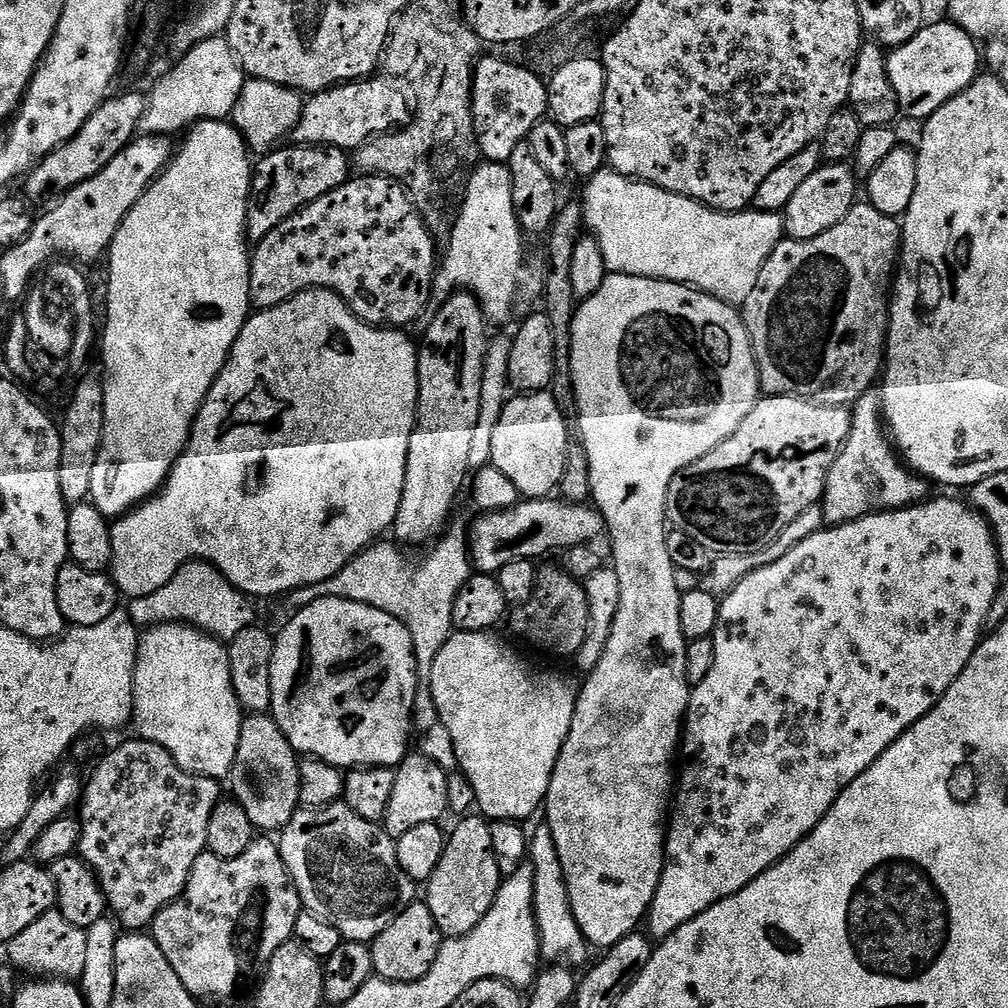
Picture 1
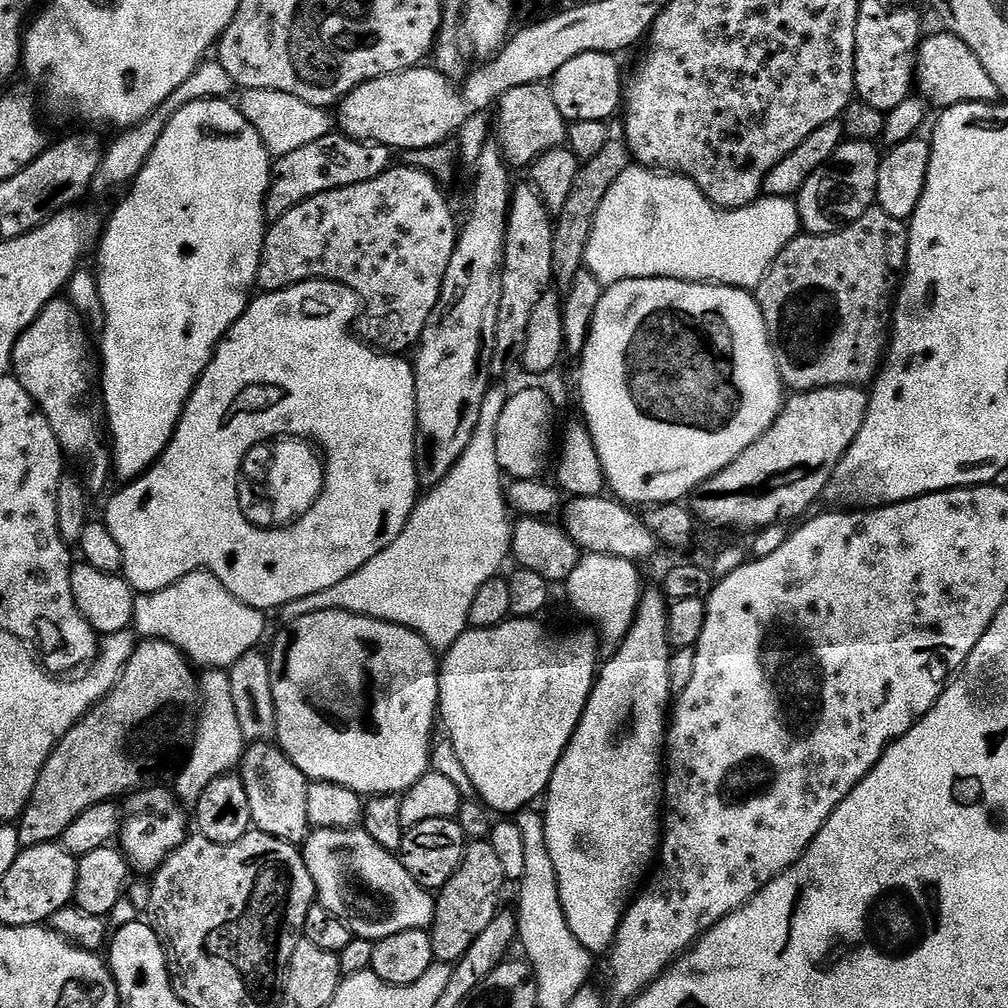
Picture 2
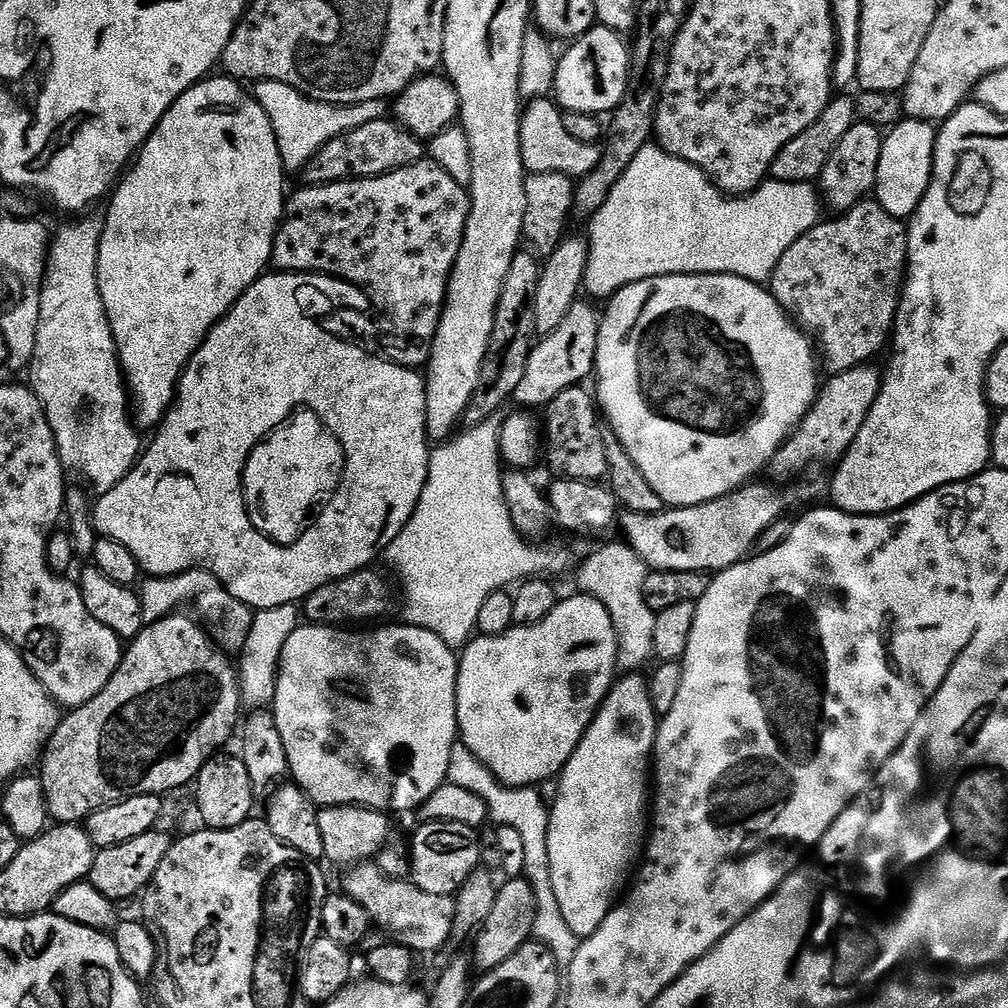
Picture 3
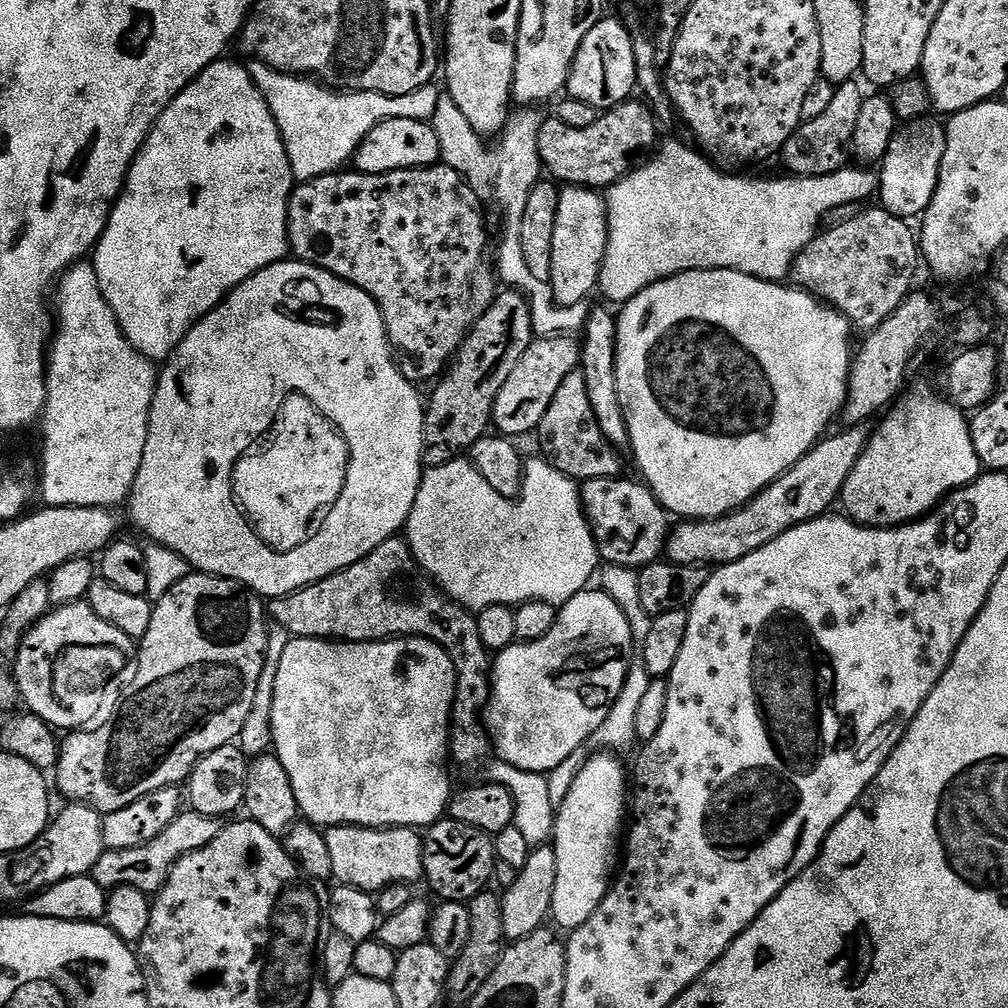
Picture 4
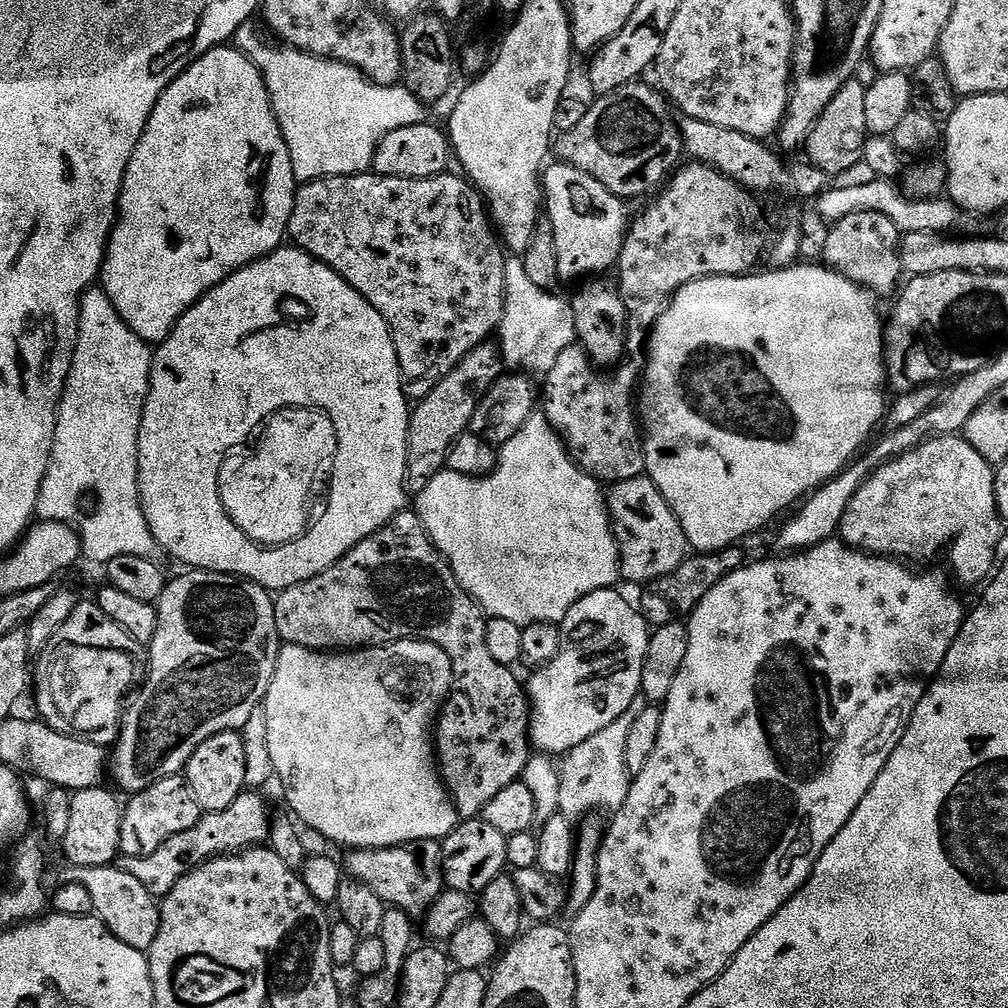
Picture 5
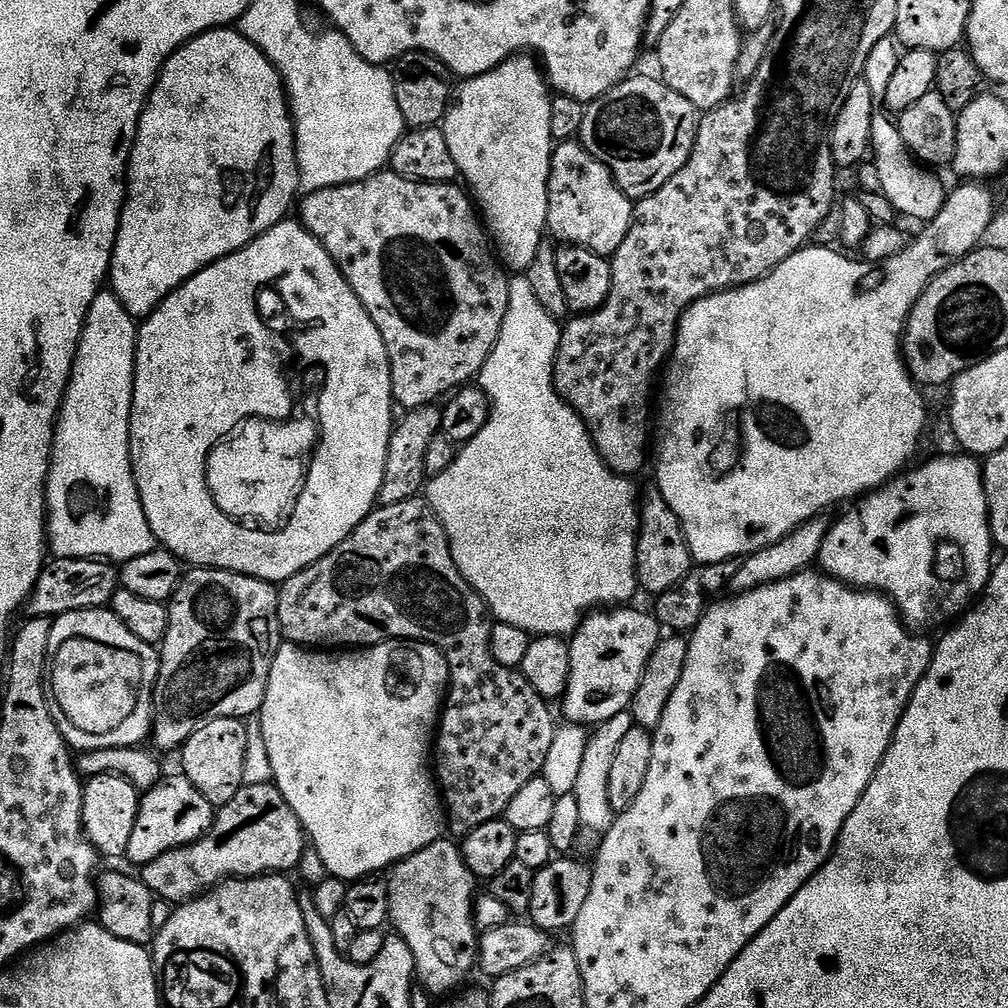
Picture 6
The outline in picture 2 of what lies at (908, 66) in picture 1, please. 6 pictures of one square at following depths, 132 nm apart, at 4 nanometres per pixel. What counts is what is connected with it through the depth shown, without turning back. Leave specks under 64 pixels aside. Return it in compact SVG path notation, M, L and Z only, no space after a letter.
M940 30L937 36L925 35L921 39L916 53L914 84L919 95L931 107L933 104L936 110L952 108L956 104L990 104L998 96L994 82L990 82L990 74L986 74L974 50L947 30Z

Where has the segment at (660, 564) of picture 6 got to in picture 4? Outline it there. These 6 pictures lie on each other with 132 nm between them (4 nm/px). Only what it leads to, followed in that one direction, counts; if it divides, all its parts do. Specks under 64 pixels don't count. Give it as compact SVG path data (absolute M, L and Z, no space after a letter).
M611 476L583 481L580 501L584 503L584 514L596 536L601 561L605 565L617 564L639 570L657 563L665 555L670 516L647 483L624 479Z

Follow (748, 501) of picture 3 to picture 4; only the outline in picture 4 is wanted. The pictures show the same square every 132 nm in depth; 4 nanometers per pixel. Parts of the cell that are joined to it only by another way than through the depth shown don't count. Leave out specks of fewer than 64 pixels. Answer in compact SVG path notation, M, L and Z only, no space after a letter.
M867 423L854 424L841 427L841 432L825 435L801 460L794 462L790 470L782 473L773 484L766 485L749 504L743 504L736 511L716 520L685 519L677 523L680 525L677 528L675 525L668 533L667 559L674 564L705 566L738 562L738 558L762 550L762 546L774 542L774 538L786 534L786 530L825 515L831 509L828 507L841 499L850 470L854 470L858 458L862 458L870 435L868 427Z

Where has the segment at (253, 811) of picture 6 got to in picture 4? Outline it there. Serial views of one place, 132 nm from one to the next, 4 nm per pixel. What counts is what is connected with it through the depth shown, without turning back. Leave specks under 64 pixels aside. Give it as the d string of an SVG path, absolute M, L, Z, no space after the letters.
M191 810L181 811L179 816L158 834L152 842L146 842L146 846L138 846L134 850L105 850L98 858L98 862L91 870L91 877L105 890L113 890L118 887L134 887L140 892L155 894L168 880L168 873L173 865L183 856L214 842L218 838L221 821L214 816L203 816Z

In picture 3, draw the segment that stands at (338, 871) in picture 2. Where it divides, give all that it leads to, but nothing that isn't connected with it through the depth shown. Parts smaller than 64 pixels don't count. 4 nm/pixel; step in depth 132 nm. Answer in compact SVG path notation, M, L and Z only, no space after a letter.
M374 862L351 865L345 872L348 873L344 876L343 895L354 898L377 929L388 934L393 932L396 935L393 937L413 954L436 952L449 943L455 918L456 902L453 897L426 894L426 890L413 884L411 879L386 878Z

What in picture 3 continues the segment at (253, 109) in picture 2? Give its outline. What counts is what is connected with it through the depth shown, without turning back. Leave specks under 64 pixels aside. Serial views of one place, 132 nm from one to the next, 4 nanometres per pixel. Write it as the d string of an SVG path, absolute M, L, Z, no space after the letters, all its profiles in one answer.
M277 80L255 81L254 95L257 102L262 106L262 110L266 112L270 126L274 128L274 138L278 142L280 157L289 173L299 173L308 165L310 158L318 149L326 146L326 142L344 136L350 130L366 126L366 122L381 119L385 115L384 106L386 104L384 100L367 100L361 104L327 104L321 100L312 100L309 96L303 96L301 92L294 90L294 86L286 86L286 82L278 82Z

